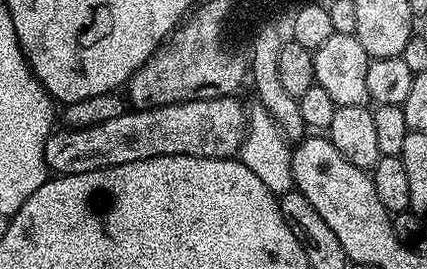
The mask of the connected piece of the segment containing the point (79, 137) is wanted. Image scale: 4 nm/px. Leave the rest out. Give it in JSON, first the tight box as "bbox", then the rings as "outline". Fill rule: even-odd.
{"bbox":[44,96,248,174],"outline":[[[236,96],[231,98],[195,98],[189,102],[179,102],[169,106],[132,108],[122,116],[114,116],[114,120],[106,120],[102,124],[94,124],[81,130],[57,129],[46,140],[44,150],[50,150],[50,152],[44,152],[44,159],[50,160],[50,164],[54,164],[54,158],[50,158],[50,154],[54,150],[58,150],[60,156],[70,160],[70,164],[66,162],[60,166],[72,166],[72,162],[76,166],[89,166],[89,168],[80,168],[81,174],[91,170],[104,170],[107,166],[157,158],[163,154],[166,156],[194,156],[195,158],[230,158],[239,155],[240,146],[244,142],[244,133],[248,130],[246,106],[243,106],[238,99],[239,97]]]}

